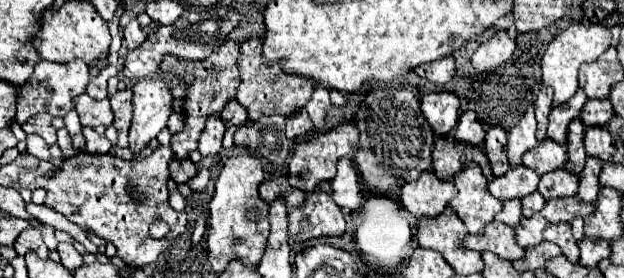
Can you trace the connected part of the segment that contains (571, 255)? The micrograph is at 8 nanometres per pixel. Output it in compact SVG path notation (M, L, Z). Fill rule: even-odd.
M555 223L555 227L547 225L545 231L543 231L543 237L547 241L553 241L555 245L561 247L563 255L569 259L569 261L579 261L579 247L571 235L571 225L569 223Z

